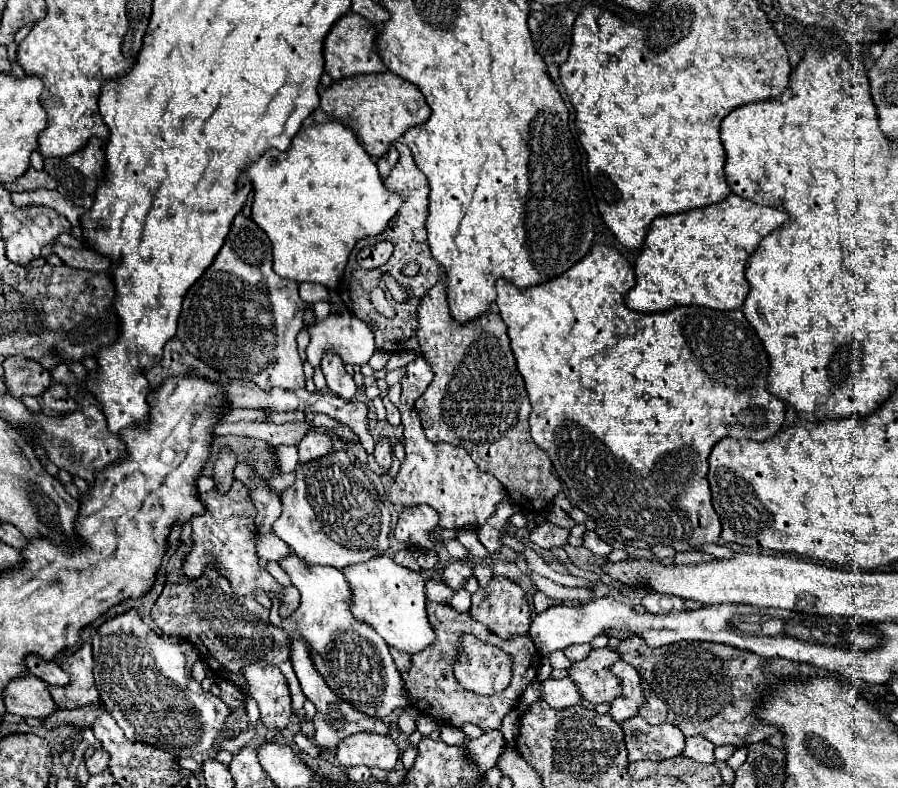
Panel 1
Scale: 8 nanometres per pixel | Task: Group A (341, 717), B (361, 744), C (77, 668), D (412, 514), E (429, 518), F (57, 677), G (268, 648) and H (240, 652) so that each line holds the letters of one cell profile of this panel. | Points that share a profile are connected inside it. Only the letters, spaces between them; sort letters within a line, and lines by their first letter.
A
B
C
D E
F
G H

